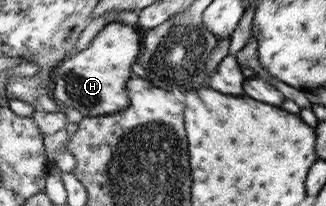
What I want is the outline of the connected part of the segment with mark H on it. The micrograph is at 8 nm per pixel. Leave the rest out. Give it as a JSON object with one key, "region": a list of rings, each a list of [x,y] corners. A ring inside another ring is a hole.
{"region":[[[116,20],[105,25],[87,48],[53,68],[50,79],[53,83],[52,97],[61,108],[75,108],[84,116],[101,116],[125,110],[130,105],[126,86],[133,76],[132,64],[142,52],[139,37],[137,29],[131,28],[131,25],[117,24]]]}

